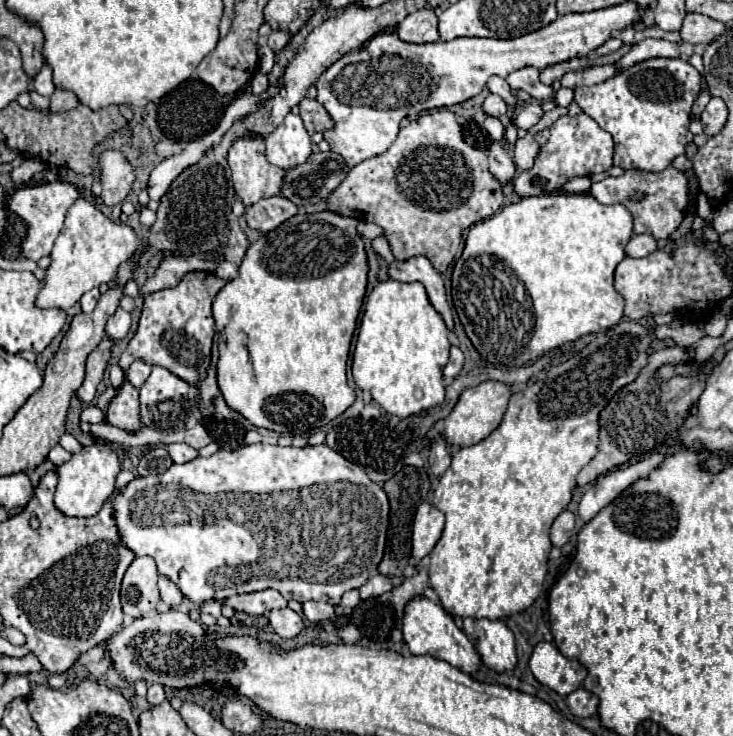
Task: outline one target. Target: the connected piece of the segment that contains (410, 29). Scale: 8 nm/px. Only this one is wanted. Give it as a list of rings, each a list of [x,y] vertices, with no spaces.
[[[430,8],[416,10],[416,12],[408,14],[398,24],[396,34],[404,42],[414,42],[414,44],[438,42],[440,40],[440,34],[438,34],[438,18],[436,18],[434,10],[430,10]]]

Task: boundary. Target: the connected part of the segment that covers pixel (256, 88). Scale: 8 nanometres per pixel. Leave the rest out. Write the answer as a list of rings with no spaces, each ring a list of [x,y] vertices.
[[[261,72],[254,74],[250,81],[250,86],[253,94],[261,94],[269,87],[269,85],[270,83],[267,75],[262,74]]]

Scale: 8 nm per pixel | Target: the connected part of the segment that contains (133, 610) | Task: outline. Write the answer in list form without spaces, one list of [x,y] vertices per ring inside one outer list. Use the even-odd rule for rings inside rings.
[[[150,556],[136,558],[122,580],[122,610],[126,616],[142,618],[160,602],[158,570]]]

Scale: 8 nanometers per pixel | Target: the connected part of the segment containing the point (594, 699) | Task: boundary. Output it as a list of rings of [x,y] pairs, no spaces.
[[[578,688],[576,692],[572,692],[568,696],[568,708],[578,718],[594,716],[598,712],[598,696],[584,690],[584,688]]]

